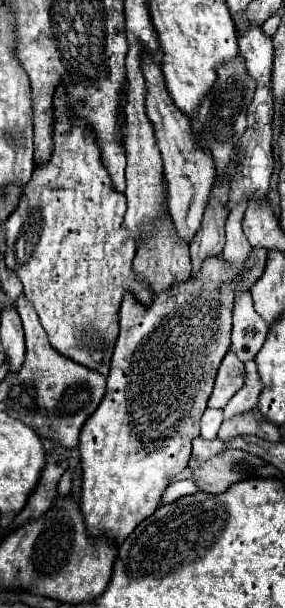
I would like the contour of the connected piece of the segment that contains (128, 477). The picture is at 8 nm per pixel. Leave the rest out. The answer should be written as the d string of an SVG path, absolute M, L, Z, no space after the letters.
M252 248L242 276L238 276L238 268L224 258L206 258L198 276L190 276L186 282L178 282L168 290L158 292L150 306L144 306L132 292L126 292L120 308L120 336L110 364L106 396L82 426L78 444L84 470L80 508L92 536L104 534L122 542L142 520L156 512L160 496L170 480L186 468L192 440L200 436L200 418L214 388L218 366L230 350L232 310L238 286L240 290L252 288L264 272L266 254L264 248Z

